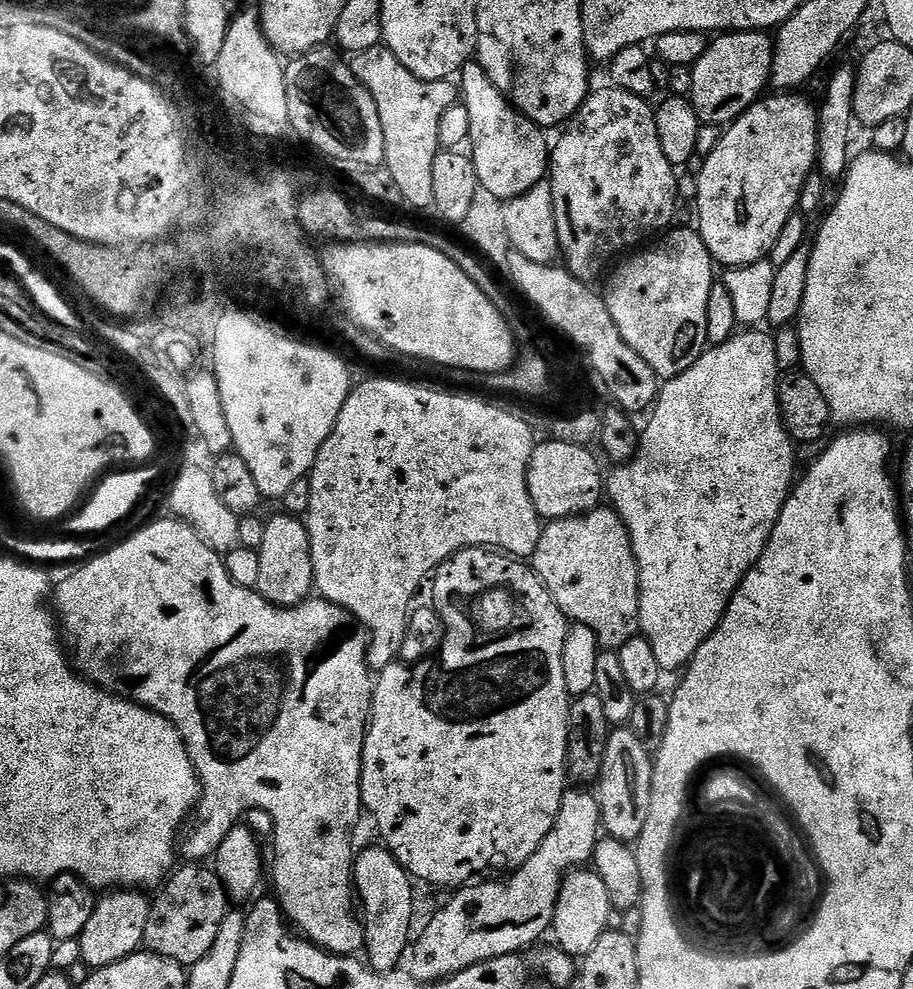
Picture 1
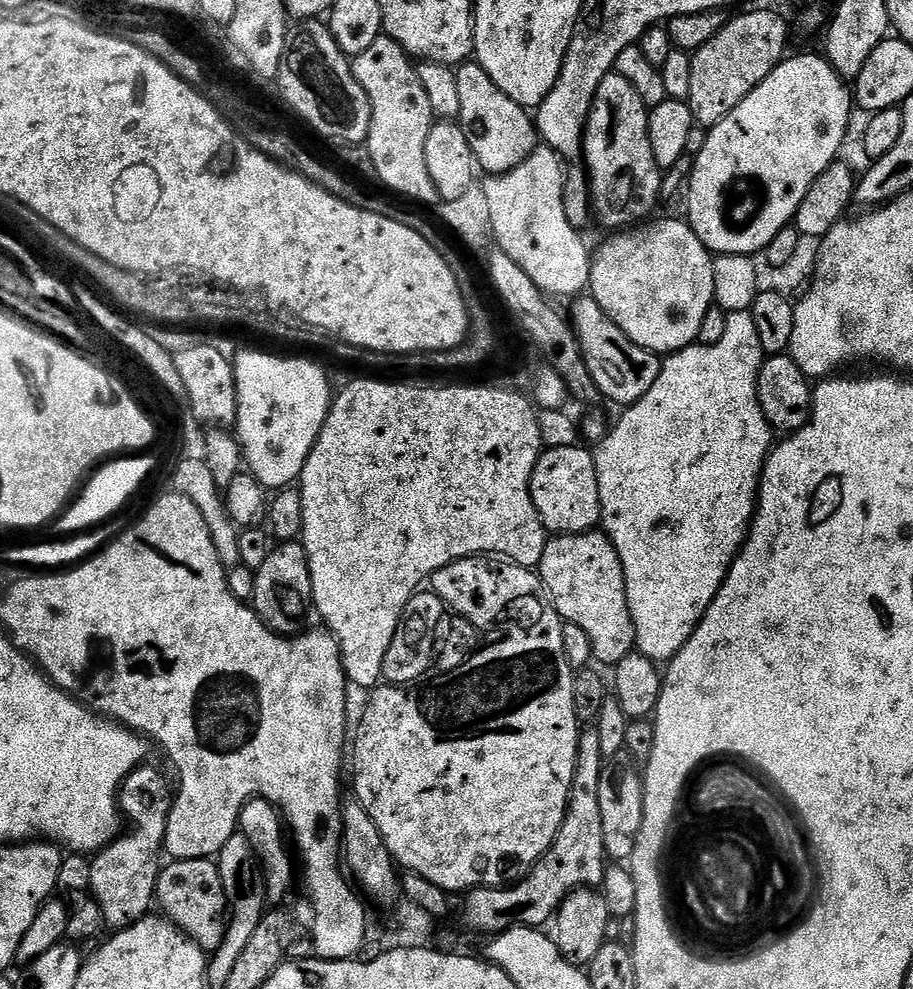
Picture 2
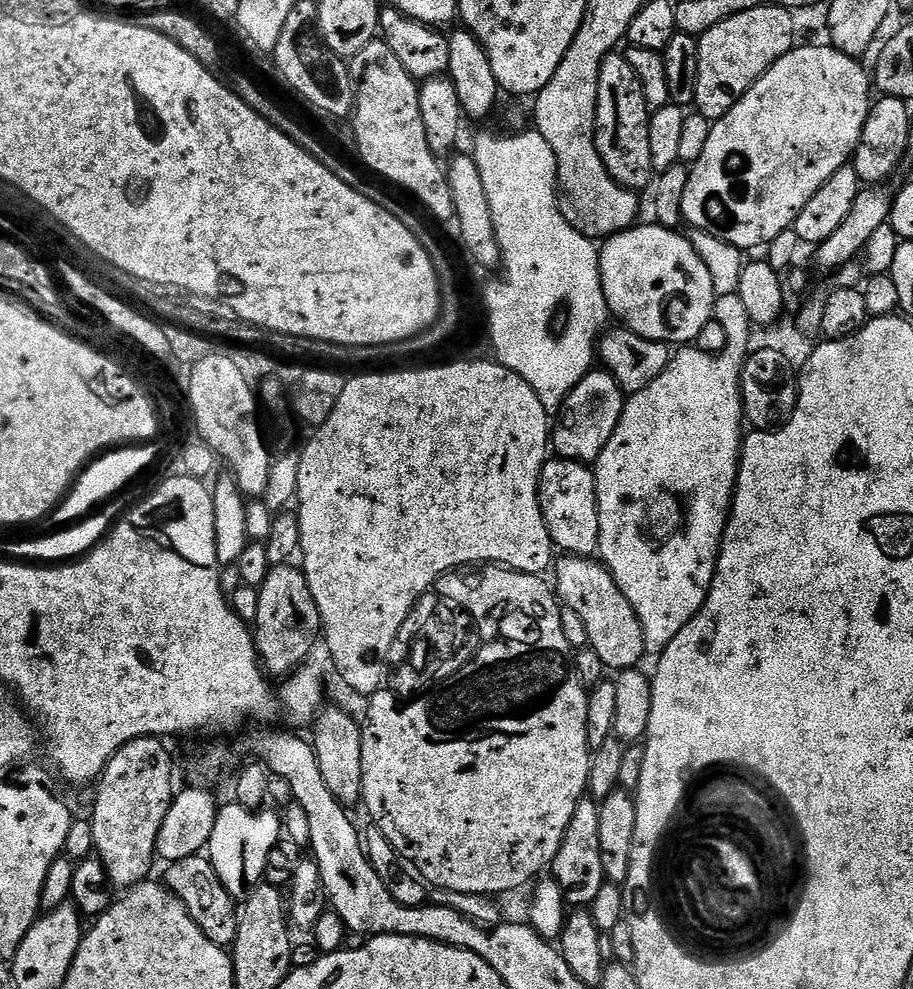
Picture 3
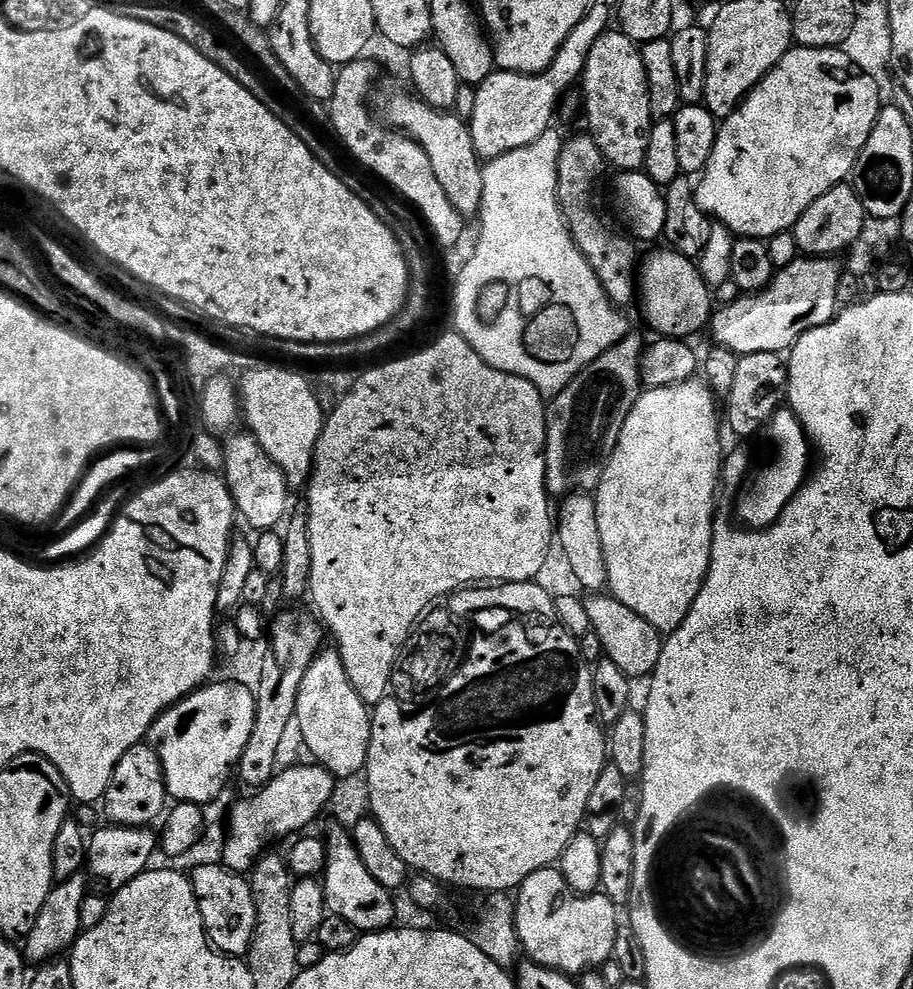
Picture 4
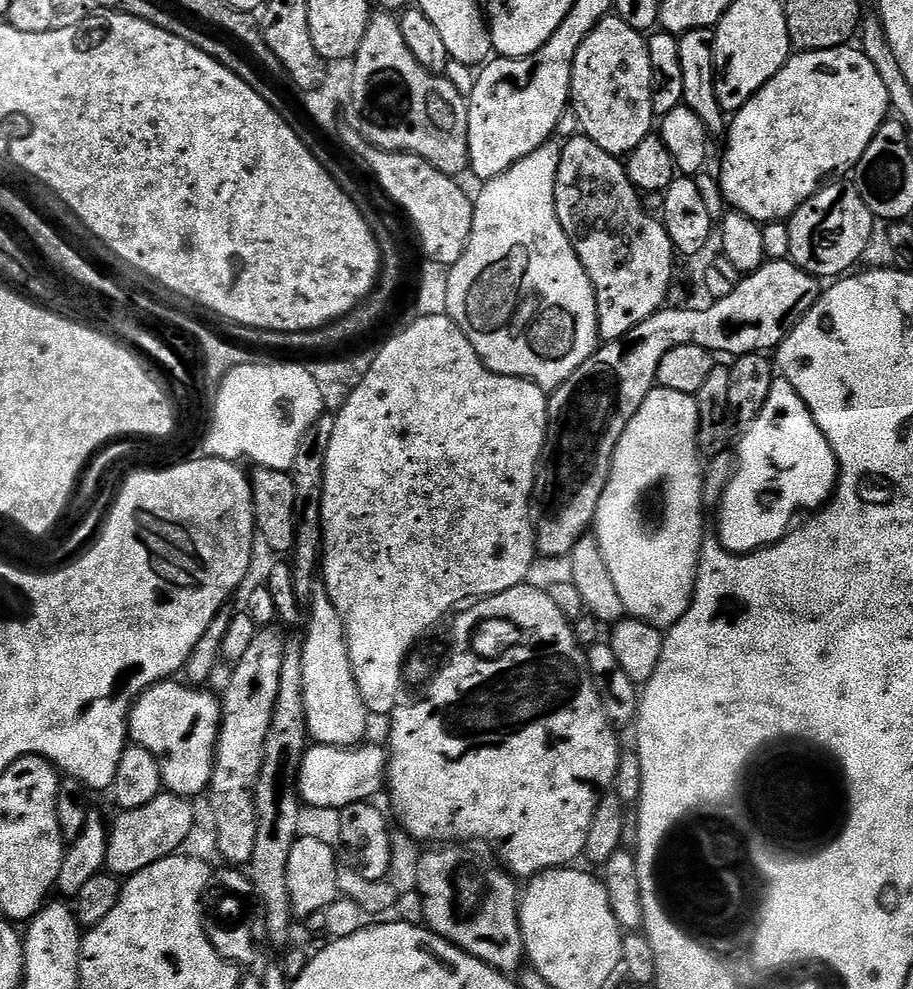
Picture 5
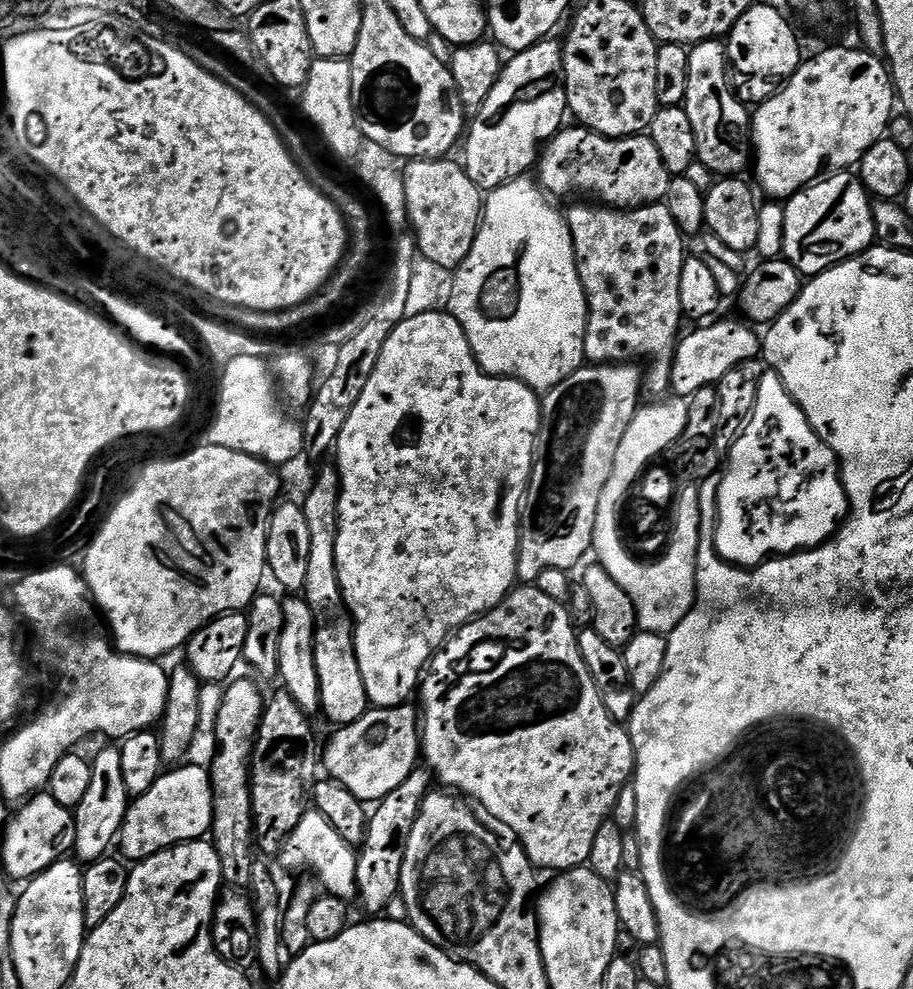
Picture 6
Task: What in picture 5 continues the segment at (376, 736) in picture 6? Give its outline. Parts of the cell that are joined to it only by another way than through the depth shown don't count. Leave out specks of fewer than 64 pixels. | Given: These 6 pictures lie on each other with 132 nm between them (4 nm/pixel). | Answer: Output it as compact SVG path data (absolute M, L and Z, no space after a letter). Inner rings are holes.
M361 743L355 748L330 747L314 744L303 756L297 771L297 791L307 807L340 811L351 804L371 801L386 784L388 753L376 744Z

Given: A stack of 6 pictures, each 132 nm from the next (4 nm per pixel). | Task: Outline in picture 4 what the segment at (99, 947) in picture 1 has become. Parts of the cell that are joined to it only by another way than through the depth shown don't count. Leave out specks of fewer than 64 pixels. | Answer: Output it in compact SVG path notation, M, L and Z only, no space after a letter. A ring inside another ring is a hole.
M141 742L126 750L118 766L110 769L108 789L105 790L102 801L102 812L104 808L113 825L124 828L148 828L154 825L152 823L156 819L159 821L165 815L164 803L169 803L169 800L168 787L164 785L162 762L151 744Z

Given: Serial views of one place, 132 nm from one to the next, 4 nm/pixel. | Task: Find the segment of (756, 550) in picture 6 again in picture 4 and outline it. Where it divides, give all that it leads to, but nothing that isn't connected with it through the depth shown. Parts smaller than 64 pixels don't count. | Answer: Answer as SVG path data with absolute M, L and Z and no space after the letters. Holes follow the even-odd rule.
M781 406L774 414L766 432L767 435L772 435L772 440L776 443L776 457L773 458L772 465L752 485L749 483L735 501L737 502L735 515L739 523L752 530L769 528L775 524L777 518L784 513L788 503L797 496L801 486L810 476L810 467L808 468L810 441L802 422L796 417L791 407Z

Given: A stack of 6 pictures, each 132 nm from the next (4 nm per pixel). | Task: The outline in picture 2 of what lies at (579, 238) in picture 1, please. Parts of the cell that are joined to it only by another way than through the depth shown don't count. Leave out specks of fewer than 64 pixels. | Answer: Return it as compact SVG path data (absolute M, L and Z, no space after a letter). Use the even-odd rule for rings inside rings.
M609 74L601 82L592 100L592 112L584 127L582 160L588 174L588 188L592 191L595 219L610 230L624 230L647 221L656 203L662 200L662 170L656 165L650 146L649 111L638 90L626 78L615 74Z

